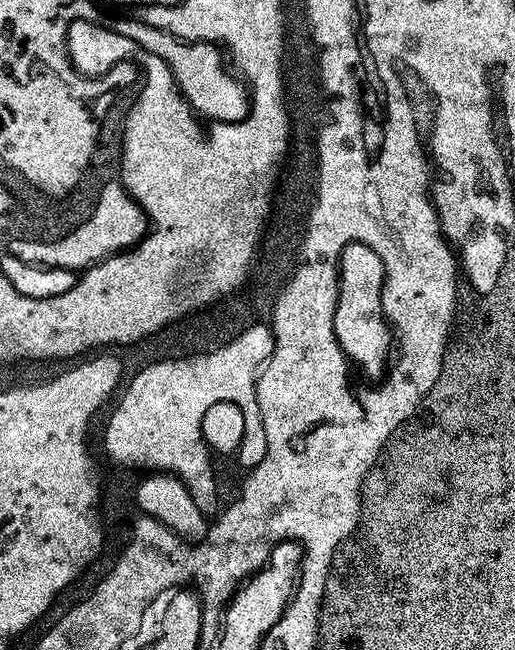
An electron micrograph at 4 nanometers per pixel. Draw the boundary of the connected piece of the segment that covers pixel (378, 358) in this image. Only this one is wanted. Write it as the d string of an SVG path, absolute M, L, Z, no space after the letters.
M360 246L360 260L354 264L354 258L348 260L348 268L346 268L346 260L344 260L344 282L342 282L342 301L338 298L338 306L333 308L334 314L334 330L339 333L339 339L342 341L342 350L346 352L349 360L357 369L360 368L368 376L377 376L377 378L383 377L386 372L386 365L389 363L388 351L393 351L394 348L394 332L390 327L389 321L382 315L382 313L371 306L365 306L365 308L349 308L346 305L353 300L359 301L364 298L364 290L370 290L370 274L380 274L380 268L382 264L376 264L378 258L382 258L372 246Z

